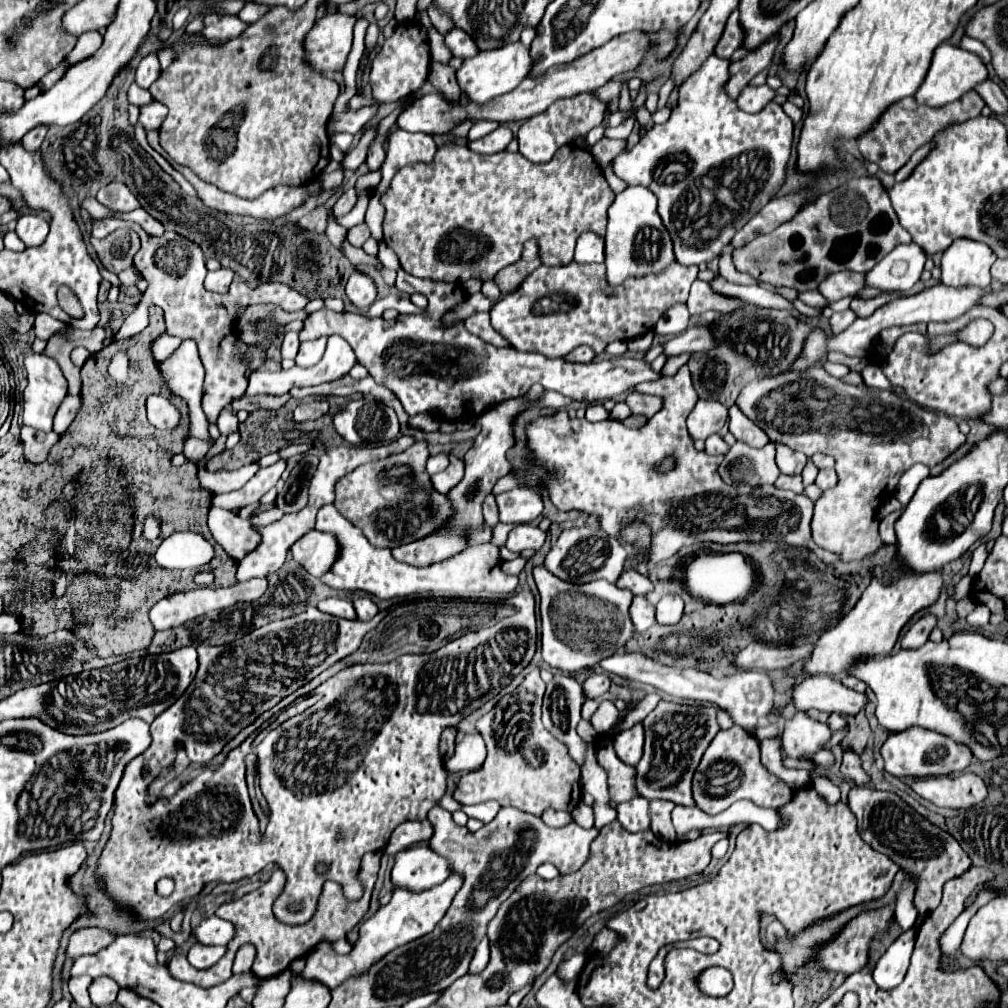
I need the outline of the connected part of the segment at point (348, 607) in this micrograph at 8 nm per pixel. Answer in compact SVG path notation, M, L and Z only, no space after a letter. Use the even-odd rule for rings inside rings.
M326 598L322 602L318 602L318 610L338 616L338 618L346 618L346 620L354 620L356 612L350 600L342 600L342 598Z

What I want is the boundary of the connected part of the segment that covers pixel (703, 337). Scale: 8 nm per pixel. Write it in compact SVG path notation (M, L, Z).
M700 326L700 328L688 328L684 330L682 334L666 340L664 344L664 356L670 358L670 356L678 356L678 354L692 354L692 352L706 352L714 346L712 342L712 334L706 326Z

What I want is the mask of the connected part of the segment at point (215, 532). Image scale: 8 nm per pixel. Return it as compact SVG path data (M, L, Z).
M210 508L207 525L214 540L226 550L228 556L236 560L244 558L250 552L250 548L254 550L254 544L260 542L260 536L252 528L252 524L230 510Z

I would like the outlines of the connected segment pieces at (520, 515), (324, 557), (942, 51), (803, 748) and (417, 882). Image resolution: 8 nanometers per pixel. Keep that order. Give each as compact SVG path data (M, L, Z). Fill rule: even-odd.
M514 488L510 492L496 496L500 508L500 522L532 522L536 520L542 510L544 502L542 496L528 488Z
M312 530L302 536L302 540L294 542L290 552L294 560L304 566L312 576L322 576L332 568L338 556L338 542L328 532Z
M940 44L934 52L928 76L922 82L922 86L918 88L918 92L914 94L914 98L918 100L918 104L944 106L948 102L954 102L954 100L962 98L962 94L966 94L966 90L974 90L986 78L988 78L988 68L978 54L962 50L962 48L952 46L952 44Z
M796 712L784 724L782 750L788 758L812 764L812 756L824 750L830 738L832 730L828 728L828 724L808 718L806 712Z
M428 844L410 846L396 854L394 868L392 868L392 884L394 888L408 888L408 890L428 890L438 886L450 876L448 862L438 856Z

